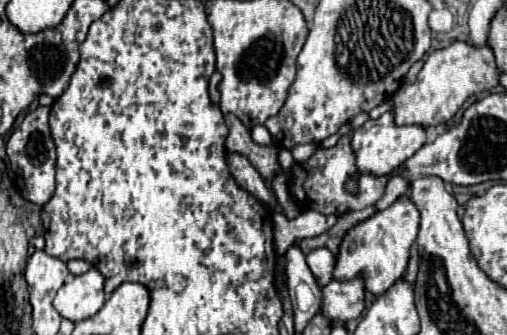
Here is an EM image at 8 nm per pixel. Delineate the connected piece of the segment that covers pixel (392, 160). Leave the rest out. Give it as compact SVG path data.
M384 112L376 120L364 122L352 134L352 150L356 154L356 168L368 174L388 174L396 170L404 158L410 158L416 150L420 150L426 142L424 126L410 124L410 126L396 126L394 112Z

